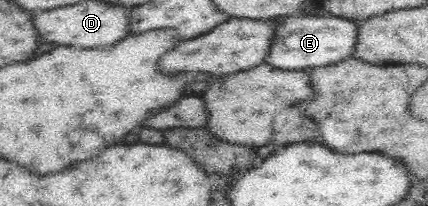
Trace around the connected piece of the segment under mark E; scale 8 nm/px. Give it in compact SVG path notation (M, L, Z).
M285 16L276 19L278 26L265 62L282 70L304 70L314 66L328 66L346 60L353 51L358 22L337 16Z

